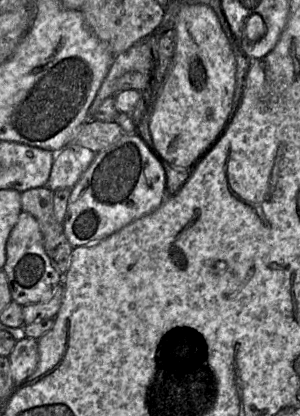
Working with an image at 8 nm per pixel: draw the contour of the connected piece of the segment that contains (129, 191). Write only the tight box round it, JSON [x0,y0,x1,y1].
[62,132,166,248]

